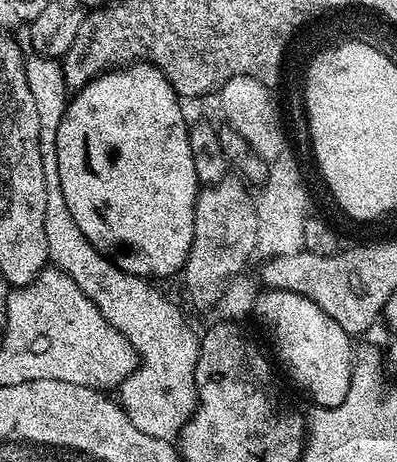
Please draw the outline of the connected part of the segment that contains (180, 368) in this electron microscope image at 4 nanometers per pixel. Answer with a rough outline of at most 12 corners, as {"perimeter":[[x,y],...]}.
{"perimeter":[[33,53],[49,263],[137,350],[119,402],[176,440],[197,408],[201,348],[150,280],[79,233],[59,185],[60,62]]}

